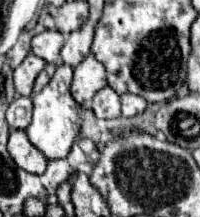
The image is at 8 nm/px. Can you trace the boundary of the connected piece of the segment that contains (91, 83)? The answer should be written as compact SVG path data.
M90 54L74 68L74 82L72 82L72 96L78 104L84 104L94 98L94 94L106 88L106 68Z

